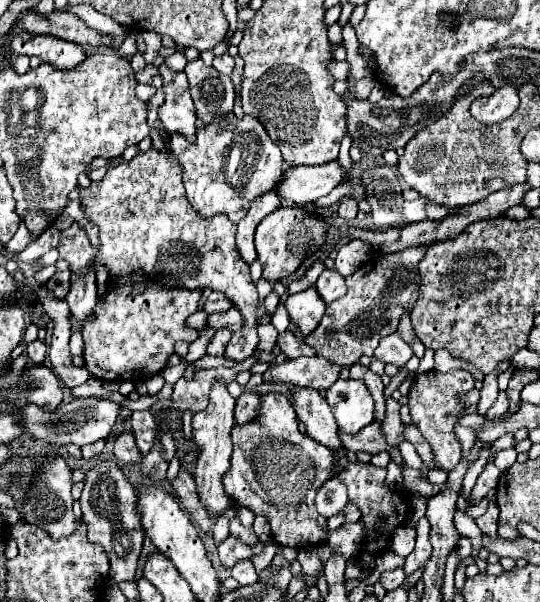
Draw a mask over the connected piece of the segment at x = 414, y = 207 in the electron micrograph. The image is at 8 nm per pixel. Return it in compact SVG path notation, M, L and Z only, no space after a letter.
M417 198L413 202L403 202L403 216L407 222L419 222L419 220L425 220L425 204L427 200L423 198Z

